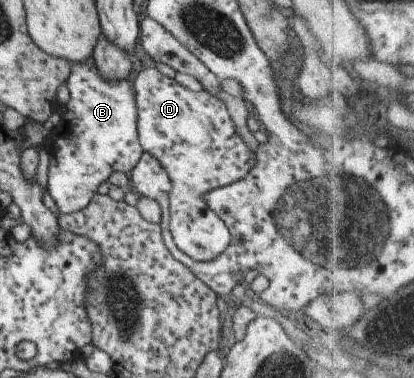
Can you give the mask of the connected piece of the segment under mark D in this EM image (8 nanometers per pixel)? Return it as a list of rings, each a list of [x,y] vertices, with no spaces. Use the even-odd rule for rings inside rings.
[[[156,67],[147,68],[138,74],[134,81],[134,90],[136,95],[137,109],[139,110],[137,129],[140,144],[142,145],[144,152],[151,154],[154,156],[154,158],[156,158],[156,160],[158,160],[158,162],[162,165],[162,168],[164,168],[164,170],[166,170],[168,173],[168,176],[171,180],[172,188],[171,194],[169,196],[169,215],[171,216],[171,221],[169,227],[171,228],[171,236],[173,237],[173,241],[176,243],[176,246],[178,246],[178,248],[182,250],[184,254],[187,254],[190,258],[200,262],[211,261],[213,258],[217,258],[217,256],[220,256],[223,252],[226,252],[226,249],[230,246],[231,243],[231,232],[229,231],[229,228],[226,226],[226,224],[224,224],[224,221],[222,221],[221,218],[211,210],[211,208],[203,201],[201,196],[204,193],[214,190],[215,188],[229,185],[230,183],[239,181],[241,178],[244,178],[257,163],[256,150],[253,151],[247,145],[247,142],[238,134],[236,125],[233,123],[232,117],[228,112],[225,102],[222,101],[218,96],[209,93],[207,90],[203,89],[202,91],[195,93],[186,87],[182,87],[182,85],[180,85],[173,78],[163,75],[160,73],[160,71],[158,71],[158,69],[156,69]]]

